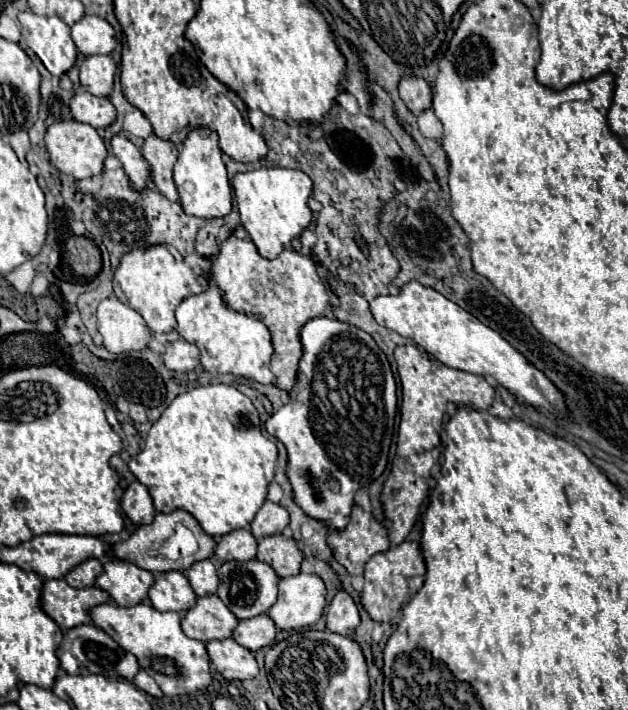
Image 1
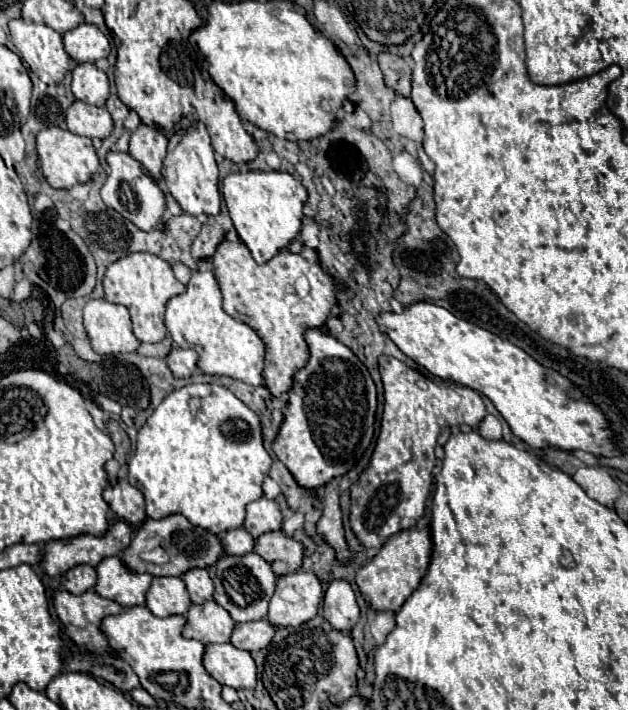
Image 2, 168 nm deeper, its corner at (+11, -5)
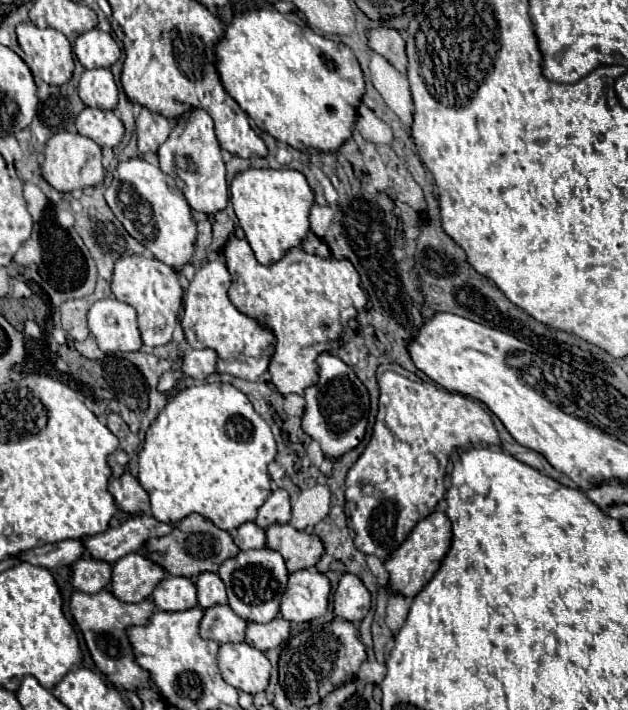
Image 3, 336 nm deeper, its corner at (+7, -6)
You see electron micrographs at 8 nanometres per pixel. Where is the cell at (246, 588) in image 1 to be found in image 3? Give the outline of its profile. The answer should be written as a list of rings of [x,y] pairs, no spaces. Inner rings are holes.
[[[269,547],[253,549],[253,551],[239,551],[237,557],[231,557],[229,561],[221,565],[219,577],[223,579],[227,587],[229,605],[239,617],[243,617],[245,621],[255,621],[255,623],[269,623],[271,619],[277,617],[281,597],[285,593],[287,577],[289,577],[281,553]]]

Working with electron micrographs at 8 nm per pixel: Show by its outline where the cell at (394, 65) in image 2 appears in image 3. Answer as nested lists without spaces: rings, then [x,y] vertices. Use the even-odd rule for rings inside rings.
[[[379,25],[375,29],[369,29],[367,31],[367,43],[369,47],[383,55],[397,71],[405,73],[405,41],[401,37],[401,33],[393,27],[385,27],[385,25]]]

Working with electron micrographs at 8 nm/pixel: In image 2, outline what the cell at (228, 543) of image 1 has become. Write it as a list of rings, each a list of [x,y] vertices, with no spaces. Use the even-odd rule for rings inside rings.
[[[235,528],[229,530],[221,536],[221,546],[223,546],[223,554],[227,556],[245,556],[249,552],[253,552],[253,536],[249,536],[249,532],[245,532],[245,528]]]

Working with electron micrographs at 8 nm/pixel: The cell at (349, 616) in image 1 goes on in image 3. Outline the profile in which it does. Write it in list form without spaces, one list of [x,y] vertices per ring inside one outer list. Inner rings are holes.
[[[345,573],[337,585],[333,605],[335,605],[337,617],[353,621],[355,625],[359,625],[361,619],[371,609],[371,595],[357,575]]]

